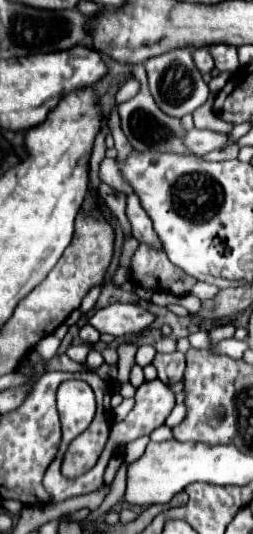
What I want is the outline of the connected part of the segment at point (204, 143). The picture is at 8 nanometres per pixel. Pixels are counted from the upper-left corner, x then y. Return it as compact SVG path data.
M192 129L188 131L186 135L186 145L188 149L202 157L206 155L208 151L214 151L214 149L224 149L228 145L232 145L232 137L230 135L222 135L222 133L214 133L214 131L208 131L208 129Z

